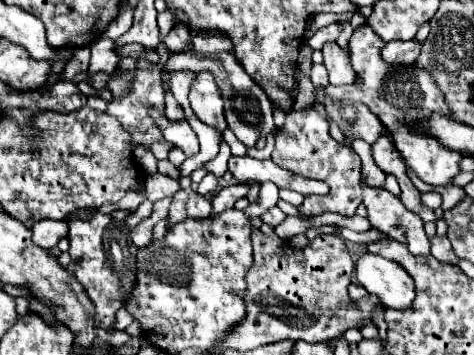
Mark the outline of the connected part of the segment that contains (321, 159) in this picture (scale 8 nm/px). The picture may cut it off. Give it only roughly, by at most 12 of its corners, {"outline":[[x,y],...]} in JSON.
{"outline":[[292,110],[272,160],[328,182],[304,216],[354,216],[362,204],[360,158],[330,136],[316,110]]}

